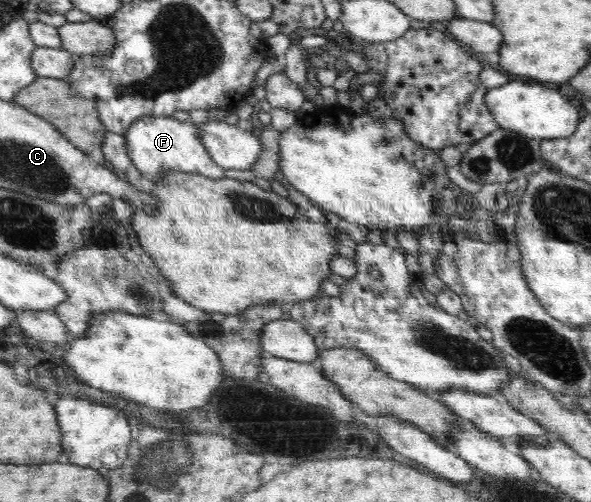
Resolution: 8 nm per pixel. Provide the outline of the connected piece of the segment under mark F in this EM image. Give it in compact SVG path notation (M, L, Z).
M172 116L142 117L125 132L127 153L143 178L147 180L157 181L167 172L194 173L213 180L225 177L226 170L211 158L199 134L197 125L190 121L179 122Z

